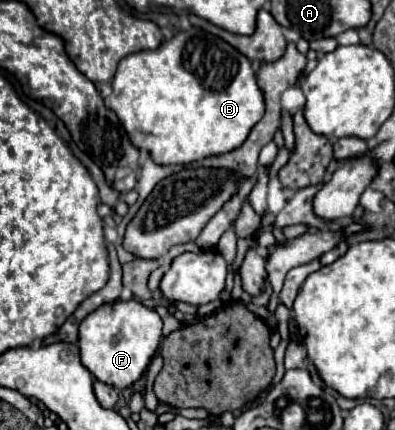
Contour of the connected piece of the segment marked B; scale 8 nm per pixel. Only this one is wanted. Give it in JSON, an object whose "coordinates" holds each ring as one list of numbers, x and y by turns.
{"coordinates":[[199,27,177,33,157,49,145,49,123,57,111,87,113,91,105,97,105,105,117,113,131,143,135,147,145,147,159,165,199,161,237,149,265,111,263,91,257,85,251,61,221,37]]}

